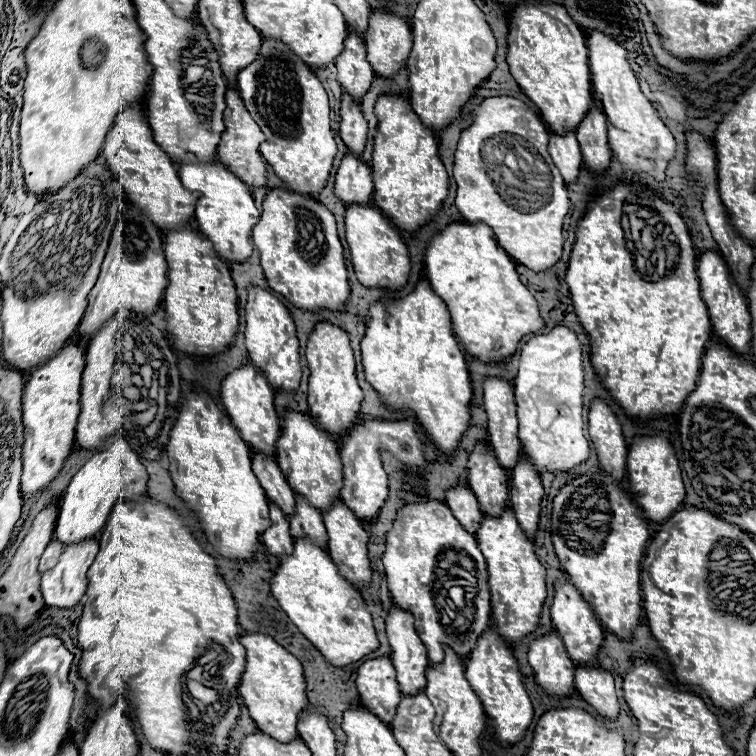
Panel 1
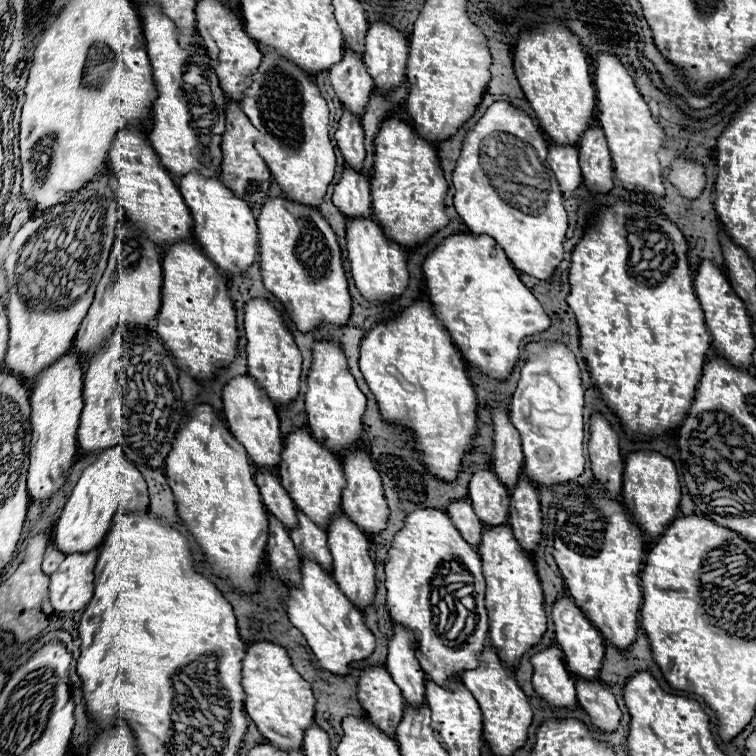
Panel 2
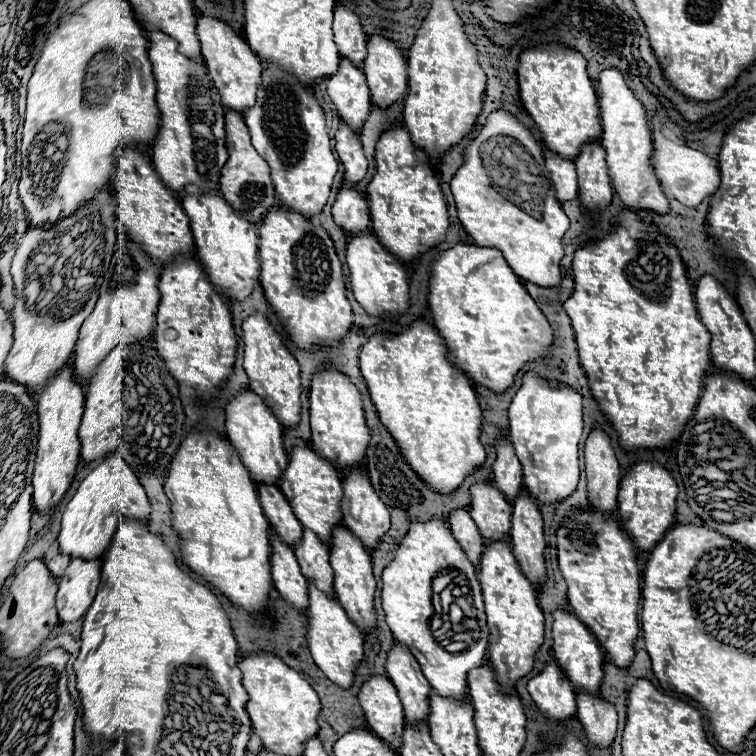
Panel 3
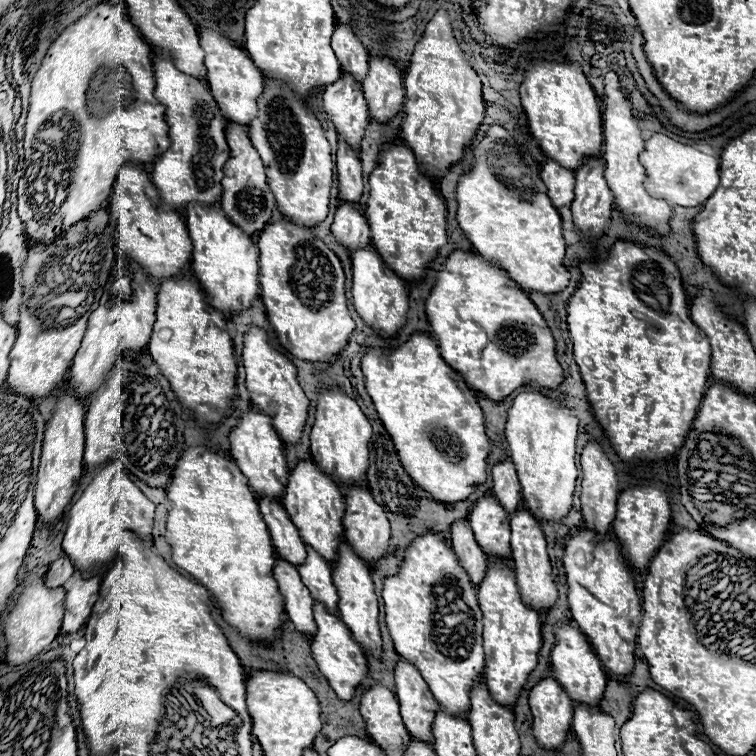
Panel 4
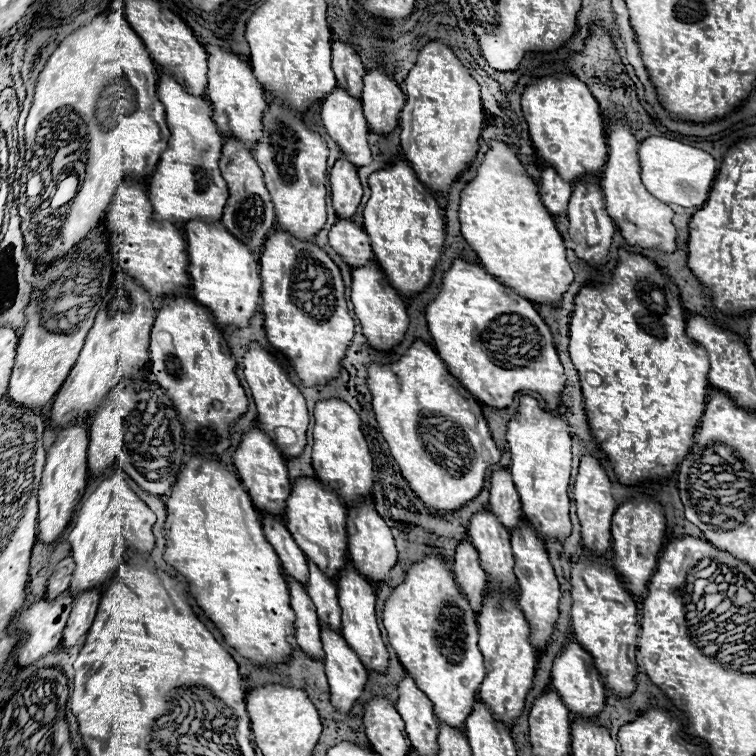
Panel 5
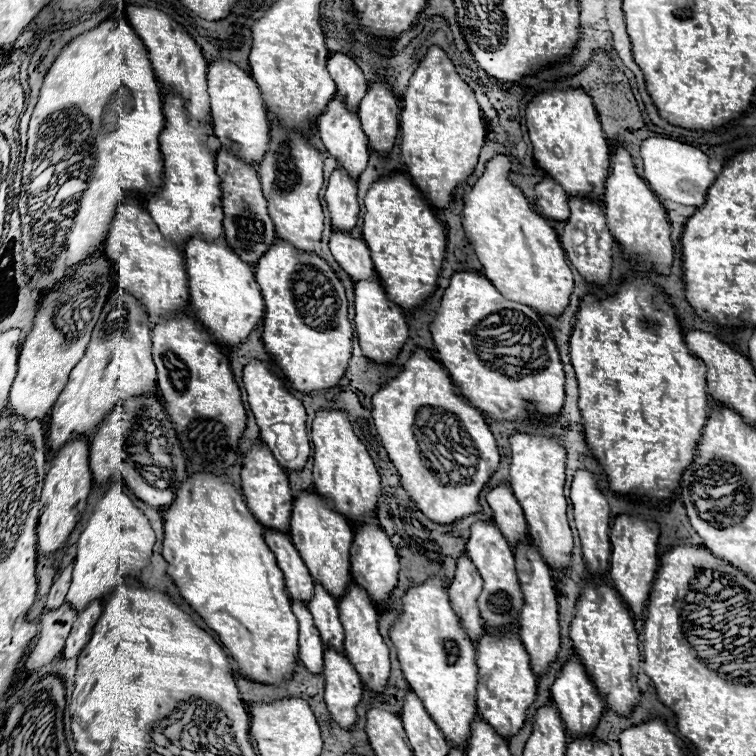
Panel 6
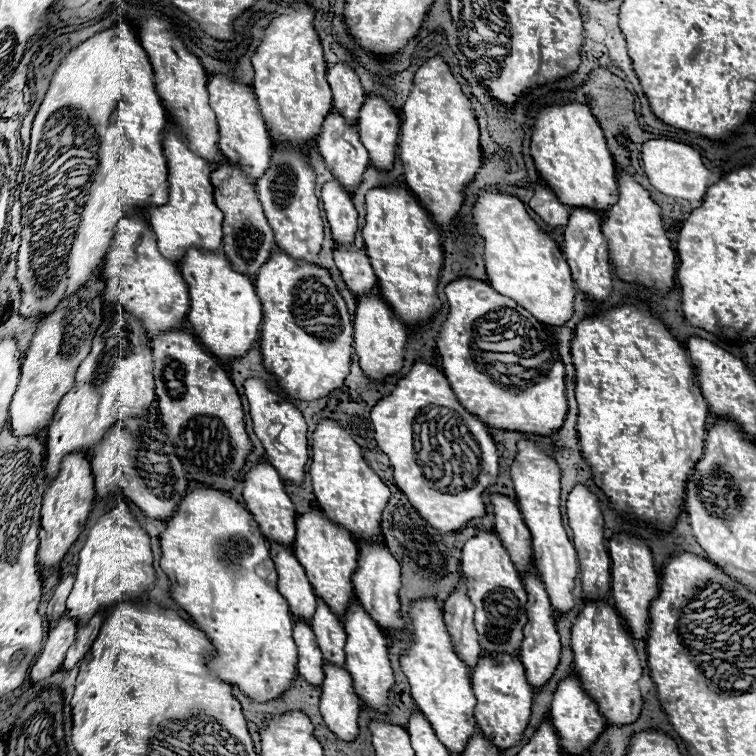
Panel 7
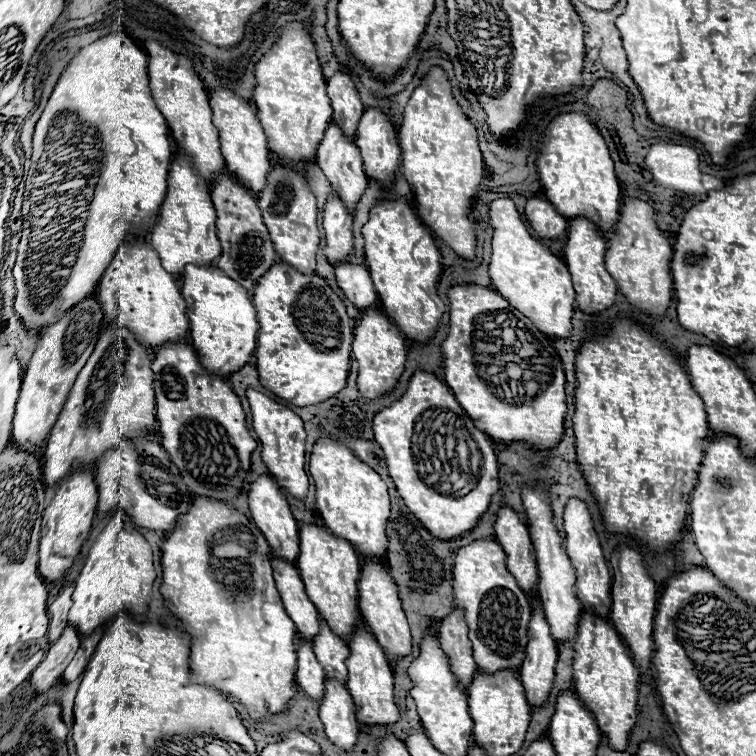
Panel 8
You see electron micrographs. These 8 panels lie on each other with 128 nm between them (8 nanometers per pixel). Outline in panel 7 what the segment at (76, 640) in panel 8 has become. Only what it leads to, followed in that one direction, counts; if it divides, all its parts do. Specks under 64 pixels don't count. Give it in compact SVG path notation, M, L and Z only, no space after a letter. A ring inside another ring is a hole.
M68 614L60 616L56 620L56 626L50 628L46 644L30 668L30 678L34 682L48 678L62 668L66 650L74 642L74 634L76 634L76 620L70 618Z

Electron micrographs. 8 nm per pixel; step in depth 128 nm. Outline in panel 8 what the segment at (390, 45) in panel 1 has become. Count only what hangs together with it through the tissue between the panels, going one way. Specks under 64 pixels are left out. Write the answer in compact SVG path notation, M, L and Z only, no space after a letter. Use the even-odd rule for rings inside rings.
M368 108L356 130L356 144L364 156L368 178L388 186L400 166L400 146L396 128L380 108Z

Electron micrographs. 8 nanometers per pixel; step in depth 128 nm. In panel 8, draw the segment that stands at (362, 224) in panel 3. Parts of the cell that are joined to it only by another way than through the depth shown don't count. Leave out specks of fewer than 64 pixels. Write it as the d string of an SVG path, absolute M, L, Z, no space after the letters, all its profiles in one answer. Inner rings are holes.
M336 262L336 280L338 286L344 290L346 298L356 308L370 308L376 304L378 294L374 290L370 272L366 266L354 262Z

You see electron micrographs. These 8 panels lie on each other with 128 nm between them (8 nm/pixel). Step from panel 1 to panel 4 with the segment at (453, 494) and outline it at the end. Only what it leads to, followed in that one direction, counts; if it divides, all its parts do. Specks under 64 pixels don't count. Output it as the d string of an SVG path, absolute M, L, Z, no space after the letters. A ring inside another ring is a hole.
M458 520L450 528L452 548L460 556L460 564L464 564L464 570L468 572L472 584L480 584L484 578L484 568L488 568L488 556L478 546L472 528L466 520Z

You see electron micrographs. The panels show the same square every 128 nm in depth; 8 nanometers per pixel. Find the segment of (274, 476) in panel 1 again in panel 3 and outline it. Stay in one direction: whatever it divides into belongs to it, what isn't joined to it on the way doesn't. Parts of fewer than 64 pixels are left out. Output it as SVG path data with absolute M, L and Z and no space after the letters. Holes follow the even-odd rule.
M258 484L258 496L274 532L280 532L280 536L284 536L284 540L288 540L288 544L294 546L296 540L300 540L304 528L300 520L294 516L280 488L274 484Z

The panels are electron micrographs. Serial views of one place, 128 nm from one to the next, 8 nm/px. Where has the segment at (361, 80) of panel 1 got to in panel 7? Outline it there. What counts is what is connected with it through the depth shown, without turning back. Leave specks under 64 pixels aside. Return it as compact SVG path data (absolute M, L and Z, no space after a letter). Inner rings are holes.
M330 112L324 118L322 132L316 138L318 150L334 174L348 192L354 192L362 182L362 174L370 164L368 152L360 142L356 124L346 124L344 116Z

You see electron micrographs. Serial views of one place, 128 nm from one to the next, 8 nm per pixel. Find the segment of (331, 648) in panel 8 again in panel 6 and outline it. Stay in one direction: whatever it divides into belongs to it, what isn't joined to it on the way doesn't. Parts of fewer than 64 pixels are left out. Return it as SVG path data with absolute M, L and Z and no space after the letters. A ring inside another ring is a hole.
M314 582L314 594L308 602L308 608L316 620L316 628L320 630L320 638L324 644L332 644L334 648L344 650L344 630L338 620L338 600L330 596L318 582Z

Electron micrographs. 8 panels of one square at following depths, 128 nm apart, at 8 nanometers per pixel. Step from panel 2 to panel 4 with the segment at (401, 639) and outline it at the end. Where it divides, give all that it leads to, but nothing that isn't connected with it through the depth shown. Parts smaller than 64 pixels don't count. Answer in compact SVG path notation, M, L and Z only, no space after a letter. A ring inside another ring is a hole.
M398 658L394 668L396 680L396 696L400 702L400 714L408 732L416 740L432 742L432 720L434 714L440 710L440 704L428 690L428 684L420 676L414 664L408 664L404 658Z

